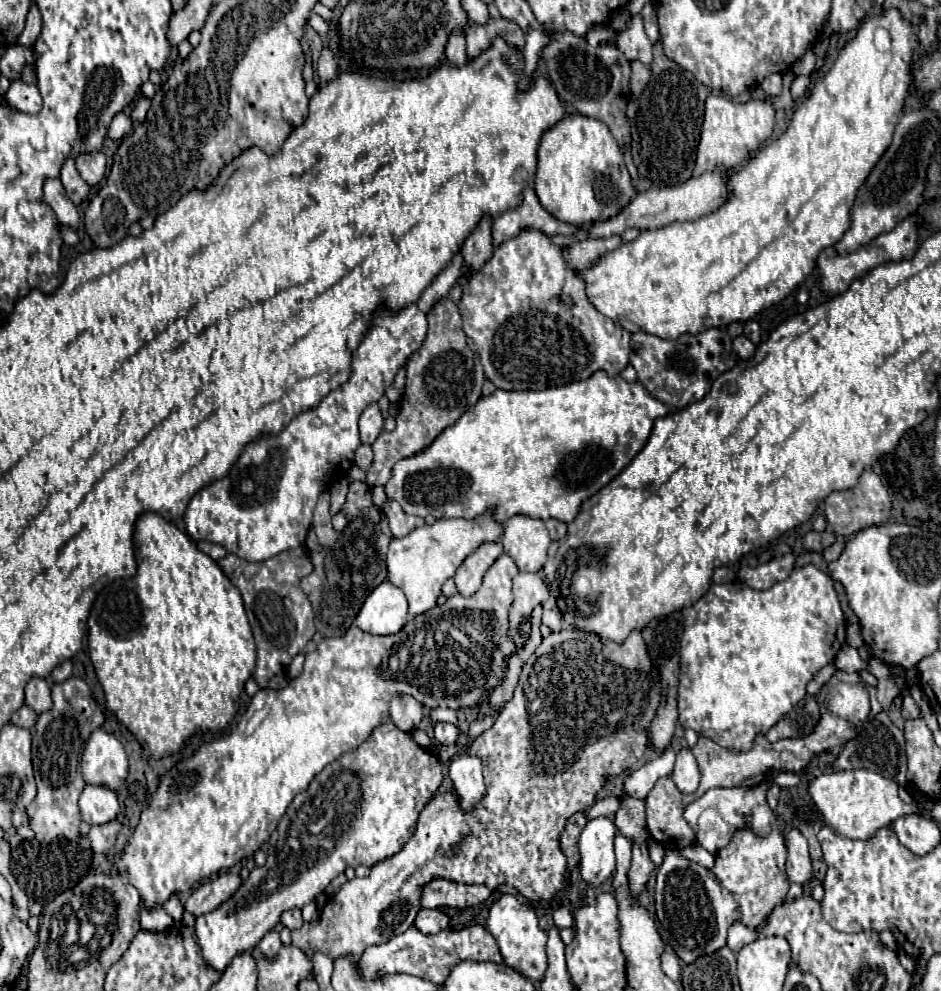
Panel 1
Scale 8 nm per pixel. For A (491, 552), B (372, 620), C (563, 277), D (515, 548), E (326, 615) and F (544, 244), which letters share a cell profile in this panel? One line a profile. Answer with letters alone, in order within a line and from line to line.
A
B
C F
D
E

